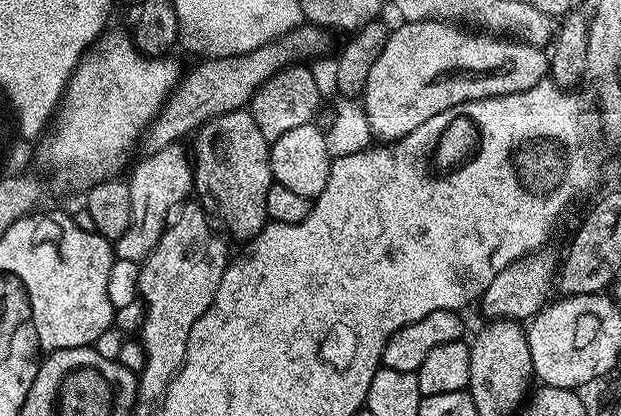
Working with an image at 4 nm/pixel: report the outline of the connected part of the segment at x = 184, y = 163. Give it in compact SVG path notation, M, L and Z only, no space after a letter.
M180 144L168 145L163 147L163 151L142 156L143 159L134 167L133 174L128 174L127 180L131 191L131 223L115 243L115 257L118 262L141 263L153 254L170 220L169 212L173 208L176 210L186 200L184 197L188 193L194 192L191 157L181 148Z

